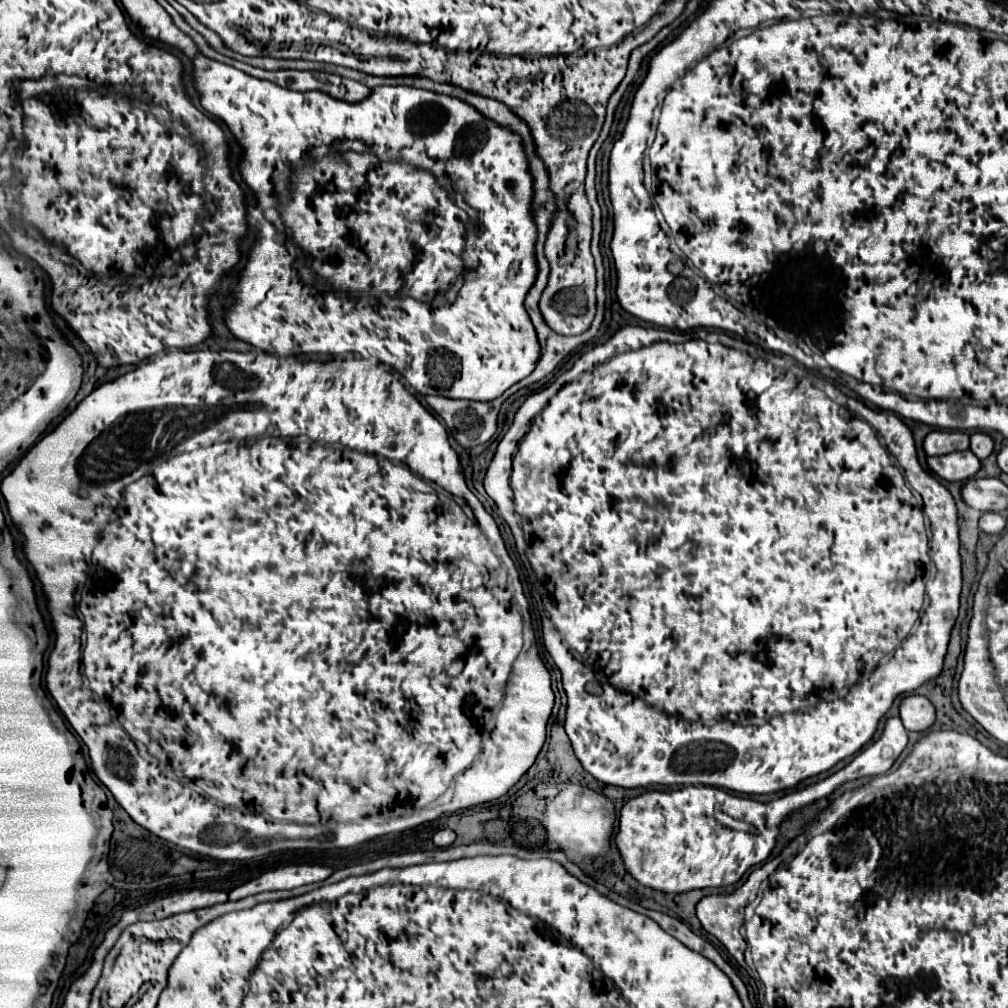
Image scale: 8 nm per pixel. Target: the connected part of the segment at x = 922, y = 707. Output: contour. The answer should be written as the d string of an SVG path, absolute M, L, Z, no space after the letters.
M909 694L899 704L899 718L907 730L923 732L933 724L935 708L925 696Z

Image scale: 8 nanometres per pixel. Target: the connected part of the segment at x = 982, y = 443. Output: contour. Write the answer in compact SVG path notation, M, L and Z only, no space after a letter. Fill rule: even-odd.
M975 432L975 434L971 434L971 446L969 446L969 450L979 460L985 460L993 452L993 440L987 434L983 434L983 432Z

